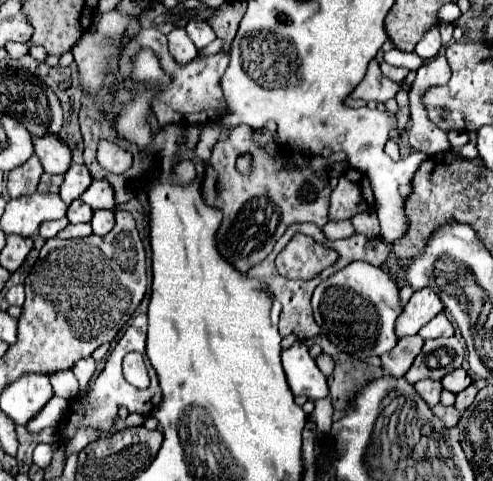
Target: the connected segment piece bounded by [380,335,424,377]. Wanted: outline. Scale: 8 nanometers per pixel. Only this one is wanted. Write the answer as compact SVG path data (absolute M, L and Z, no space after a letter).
M420 335L398 339L396 347L390 353L384 353L380 357L382 359L382 369L390 377L404 377L406 371L410 369L412 361L416 359L416 355L422 351L422 343L424 343L424 339Z

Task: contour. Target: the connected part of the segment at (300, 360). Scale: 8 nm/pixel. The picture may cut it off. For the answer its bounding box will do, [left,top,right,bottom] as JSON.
[282,341,328,399]

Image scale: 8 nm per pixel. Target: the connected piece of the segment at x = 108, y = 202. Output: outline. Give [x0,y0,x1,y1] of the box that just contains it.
[80,181,114,209]

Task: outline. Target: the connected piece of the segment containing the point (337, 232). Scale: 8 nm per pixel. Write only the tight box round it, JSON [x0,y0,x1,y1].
[322,221,356,241]

